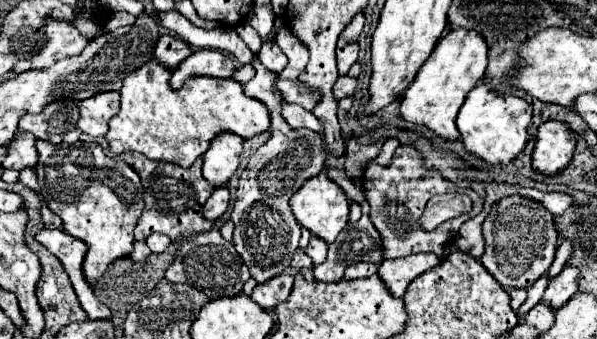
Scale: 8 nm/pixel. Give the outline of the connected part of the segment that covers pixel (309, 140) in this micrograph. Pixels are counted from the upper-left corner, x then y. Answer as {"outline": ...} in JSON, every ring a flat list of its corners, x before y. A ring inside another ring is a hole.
{"outline":[[258,60,254,68,256,68,256,76,244,84,244,92,267,106,270,112,271,136,262,148,256,150,256,154,248,162,248,168,240,176,240,186,236,190,236,204,232,210,232,222,236,226,234,246,238,254,242,256,244,264,250,268,252,278,256,282,266,282,274,276,280,276,290,266,292,254,298,248,300,224,292,216,288,202,308,178,324,170,328,152,324,148,320,134,306,128,294,130,288,126,288,122,280,116,282,96,274,86,276,74,268,72],[274,214,278,214,278,220,282,222,274,222]]}

